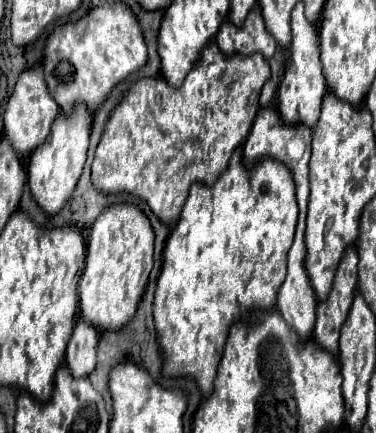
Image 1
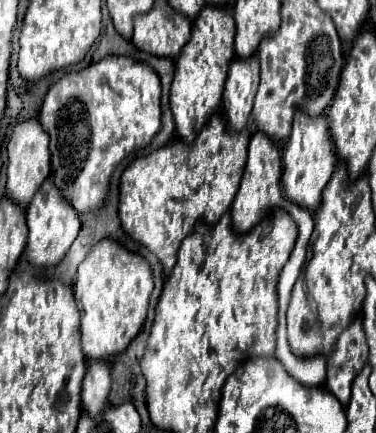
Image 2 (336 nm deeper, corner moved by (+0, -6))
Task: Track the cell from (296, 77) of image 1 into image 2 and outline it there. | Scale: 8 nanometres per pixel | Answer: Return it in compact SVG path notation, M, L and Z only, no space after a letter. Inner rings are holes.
M298 110L298 114L294 116L292 134L288 138L288 144L286 144L284 156L282 156L282 164L284 164L282 188L284 188L286 198L290 202L314 212L322 204L322 190L326 188L326 184L336 168L336 162L338 162L338 158L334 154L334 142L330 138L330 128L328 128L326 120L310 118L308 114L302 114Z

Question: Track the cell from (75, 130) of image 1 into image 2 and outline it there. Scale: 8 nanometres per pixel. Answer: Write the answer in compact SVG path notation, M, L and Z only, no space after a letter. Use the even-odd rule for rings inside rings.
M46 180L46 186L42 186L38 194L34 194L34 206L26 208L26 220L30 230L26 258L30 264L44 268L56 266L66 256L68 248L72 246L82 228L82 220L78 218L78 214L74 214L74 208L62 198L62 194L58 194L58 190L54 190L54 184L50 180Z

